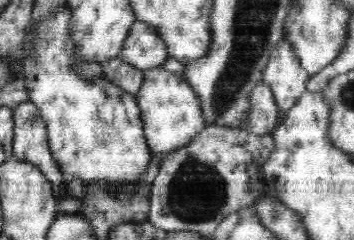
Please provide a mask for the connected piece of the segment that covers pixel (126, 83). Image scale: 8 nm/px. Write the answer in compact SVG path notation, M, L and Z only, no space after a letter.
M116 57L101 64L102 75L123 91L135 96L143 85L144 70L140 70Z

